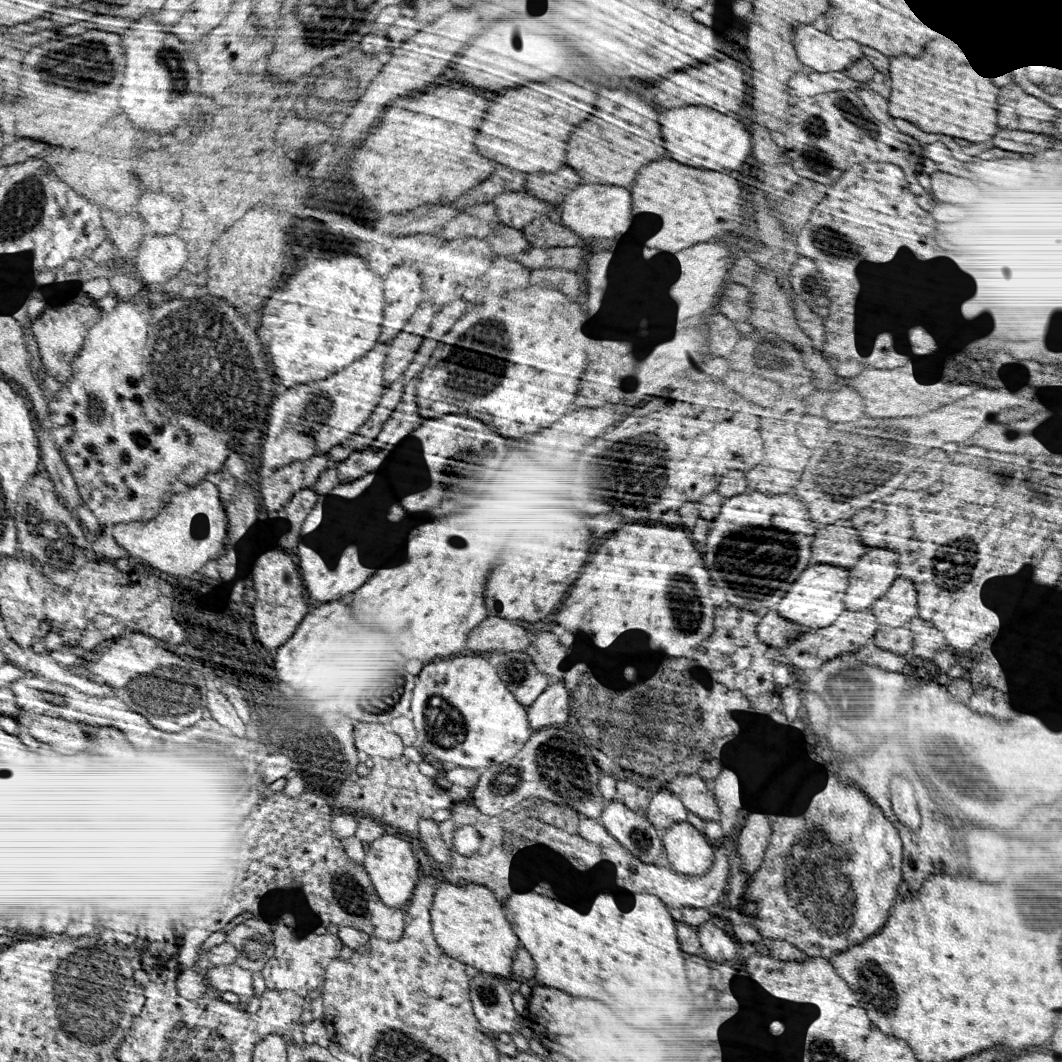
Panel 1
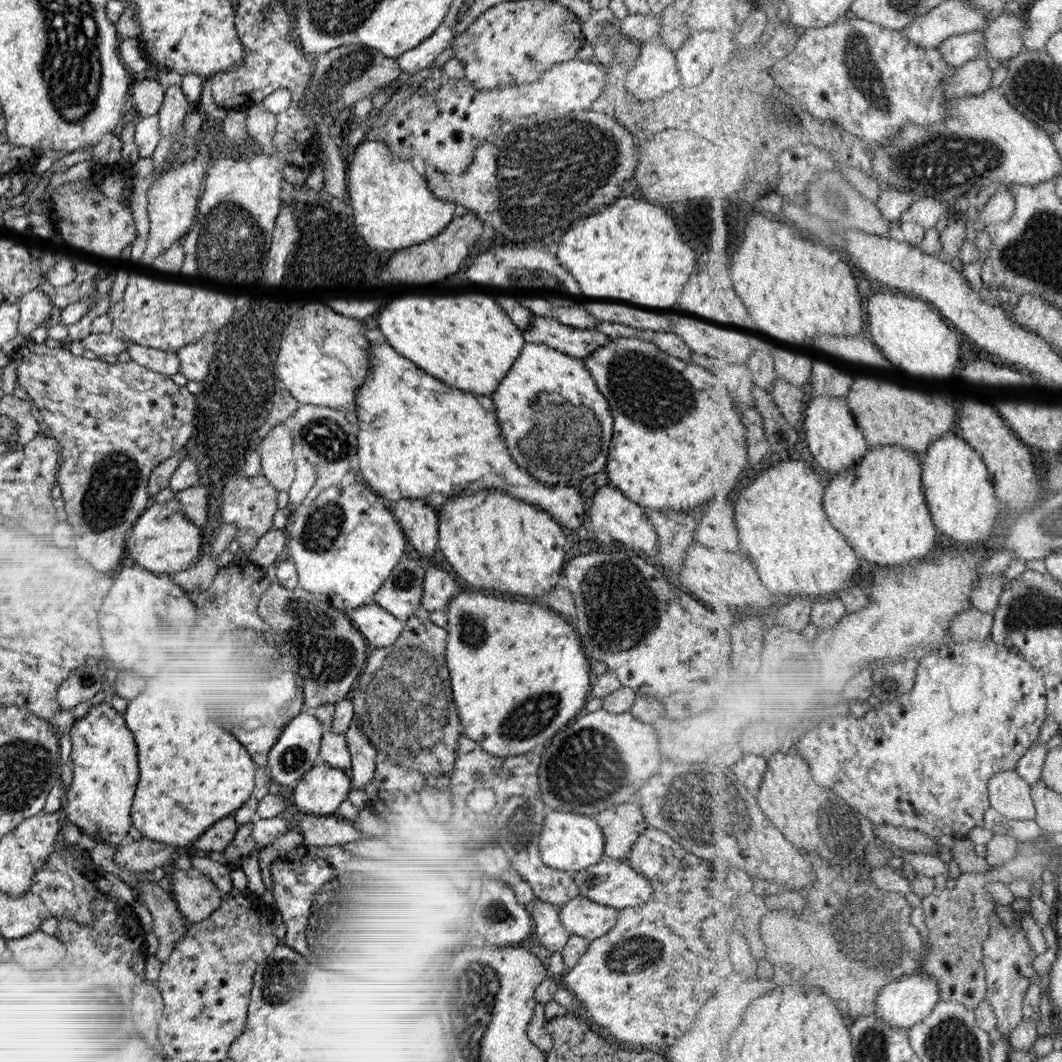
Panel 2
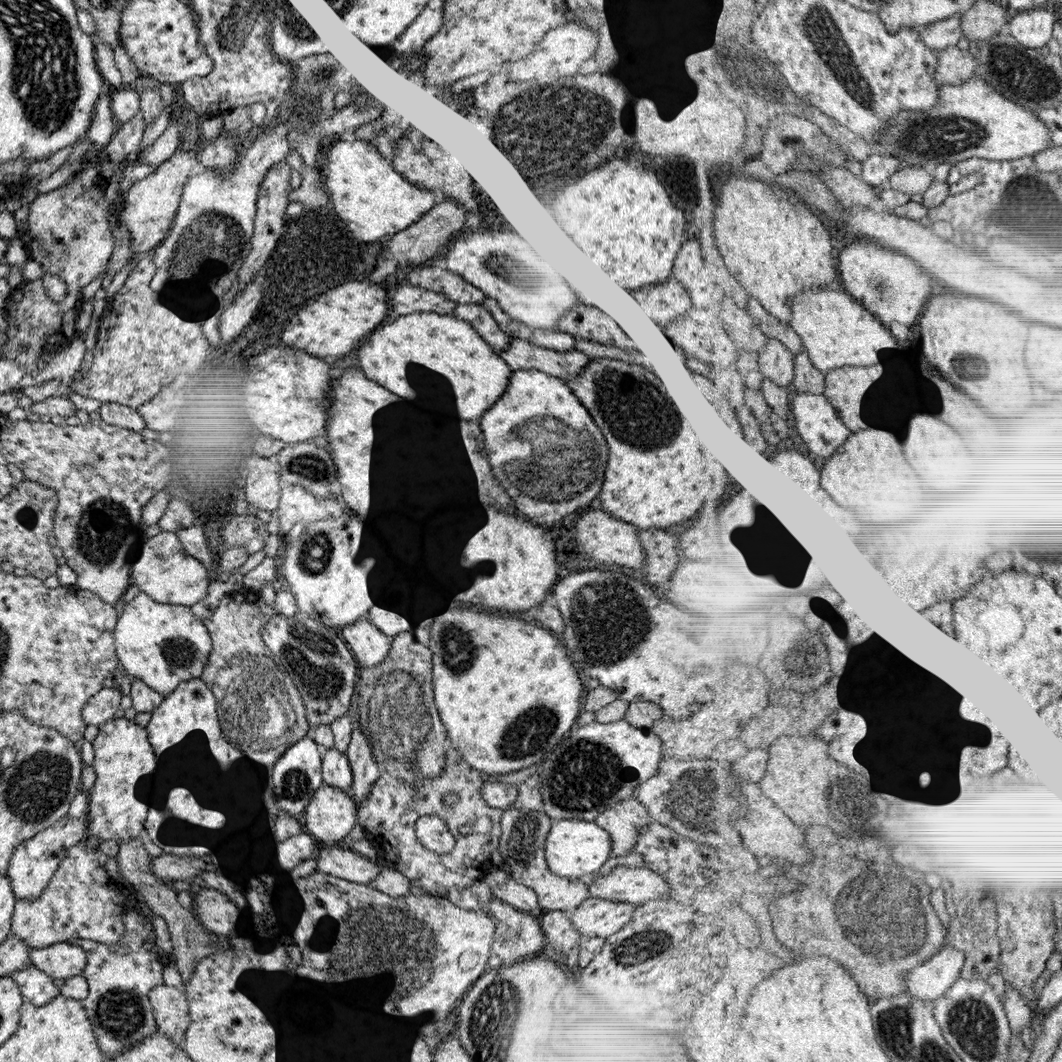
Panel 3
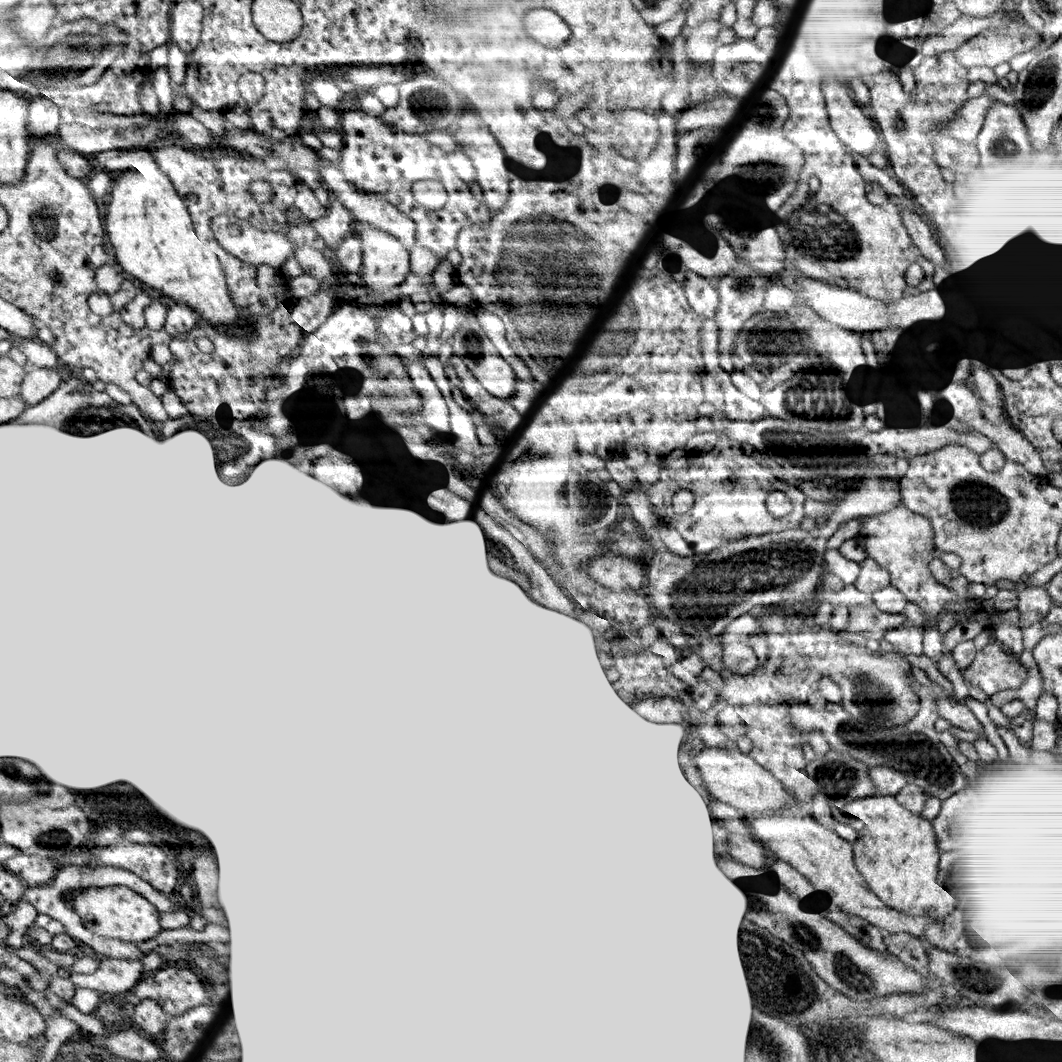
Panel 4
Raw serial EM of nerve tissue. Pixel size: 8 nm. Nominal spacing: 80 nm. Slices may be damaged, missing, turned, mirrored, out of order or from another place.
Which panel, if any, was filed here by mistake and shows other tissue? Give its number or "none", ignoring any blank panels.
4

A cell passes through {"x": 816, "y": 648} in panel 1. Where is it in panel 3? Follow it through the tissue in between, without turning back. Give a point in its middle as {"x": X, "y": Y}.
{"x": 521, "y": 846}

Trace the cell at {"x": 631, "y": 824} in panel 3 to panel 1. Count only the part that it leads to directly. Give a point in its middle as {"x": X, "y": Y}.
{"x": 837, "y": 546}

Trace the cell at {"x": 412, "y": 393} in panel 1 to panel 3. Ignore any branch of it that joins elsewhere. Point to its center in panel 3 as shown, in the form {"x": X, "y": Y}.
{"x": 522, "y": 356}

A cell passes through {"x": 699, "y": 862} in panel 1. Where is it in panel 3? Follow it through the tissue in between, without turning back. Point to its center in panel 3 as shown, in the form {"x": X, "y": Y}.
{"x": 331, "y": 812}

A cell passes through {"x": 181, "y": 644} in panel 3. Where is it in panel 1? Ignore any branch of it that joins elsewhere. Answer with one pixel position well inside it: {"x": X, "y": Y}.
{"x": 469, "y": 925}

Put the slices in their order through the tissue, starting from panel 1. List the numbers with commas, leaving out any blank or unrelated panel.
1, 2, 3

